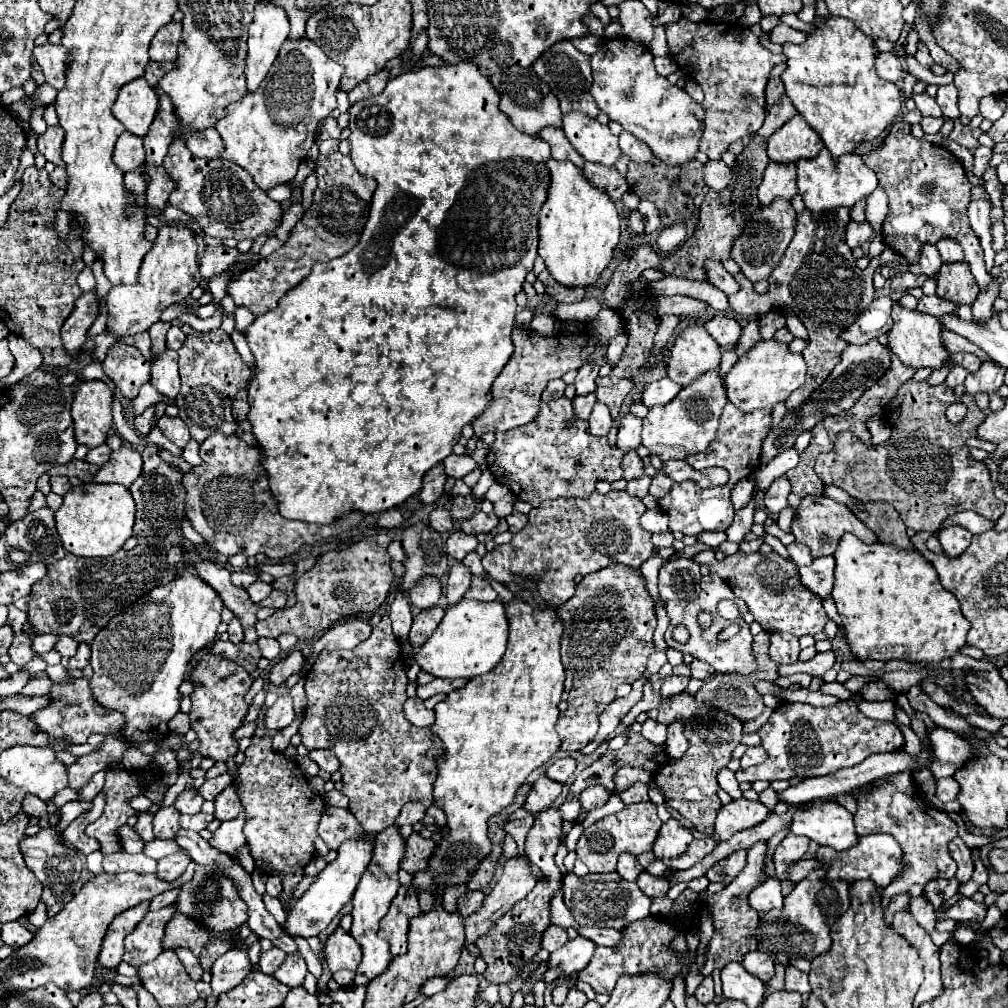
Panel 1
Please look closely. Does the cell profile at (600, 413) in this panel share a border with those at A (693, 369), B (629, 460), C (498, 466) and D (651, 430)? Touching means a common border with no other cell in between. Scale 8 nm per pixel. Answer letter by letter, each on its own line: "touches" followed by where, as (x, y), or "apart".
A: apart
B: apart
C: touches (591, 432)
D: apart

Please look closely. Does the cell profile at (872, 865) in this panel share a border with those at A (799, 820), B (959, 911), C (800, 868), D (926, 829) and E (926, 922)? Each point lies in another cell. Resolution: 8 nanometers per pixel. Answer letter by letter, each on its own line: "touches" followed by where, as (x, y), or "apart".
A: touches (840, 850)
B: apart
C: touches (819, 861)
D: touches (899, 847)
E: apart

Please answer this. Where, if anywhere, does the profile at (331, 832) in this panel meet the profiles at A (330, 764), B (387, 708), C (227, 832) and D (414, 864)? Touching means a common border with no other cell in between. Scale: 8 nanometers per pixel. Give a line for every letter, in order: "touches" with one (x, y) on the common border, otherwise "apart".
A: apart
B: touches (357, 821)
C: apart
D: apart

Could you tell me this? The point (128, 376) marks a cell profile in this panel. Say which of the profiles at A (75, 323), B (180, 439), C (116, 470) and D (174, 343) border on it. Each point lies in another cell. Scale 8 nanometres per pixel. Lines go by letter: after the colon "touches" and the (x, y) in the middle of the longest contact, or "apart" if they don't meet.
A: apart
B: apart
C: apart
D: apart

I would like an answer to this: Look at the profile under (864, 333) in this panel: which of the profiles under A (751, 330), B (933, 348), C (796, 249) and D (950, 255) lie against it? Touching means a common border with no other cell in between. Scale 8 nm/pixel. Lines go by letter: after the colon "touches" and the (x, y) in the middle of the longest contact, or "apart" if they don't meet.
A: apart
B: touches (891, 318)
C: touches (852, 323)
D: apart

